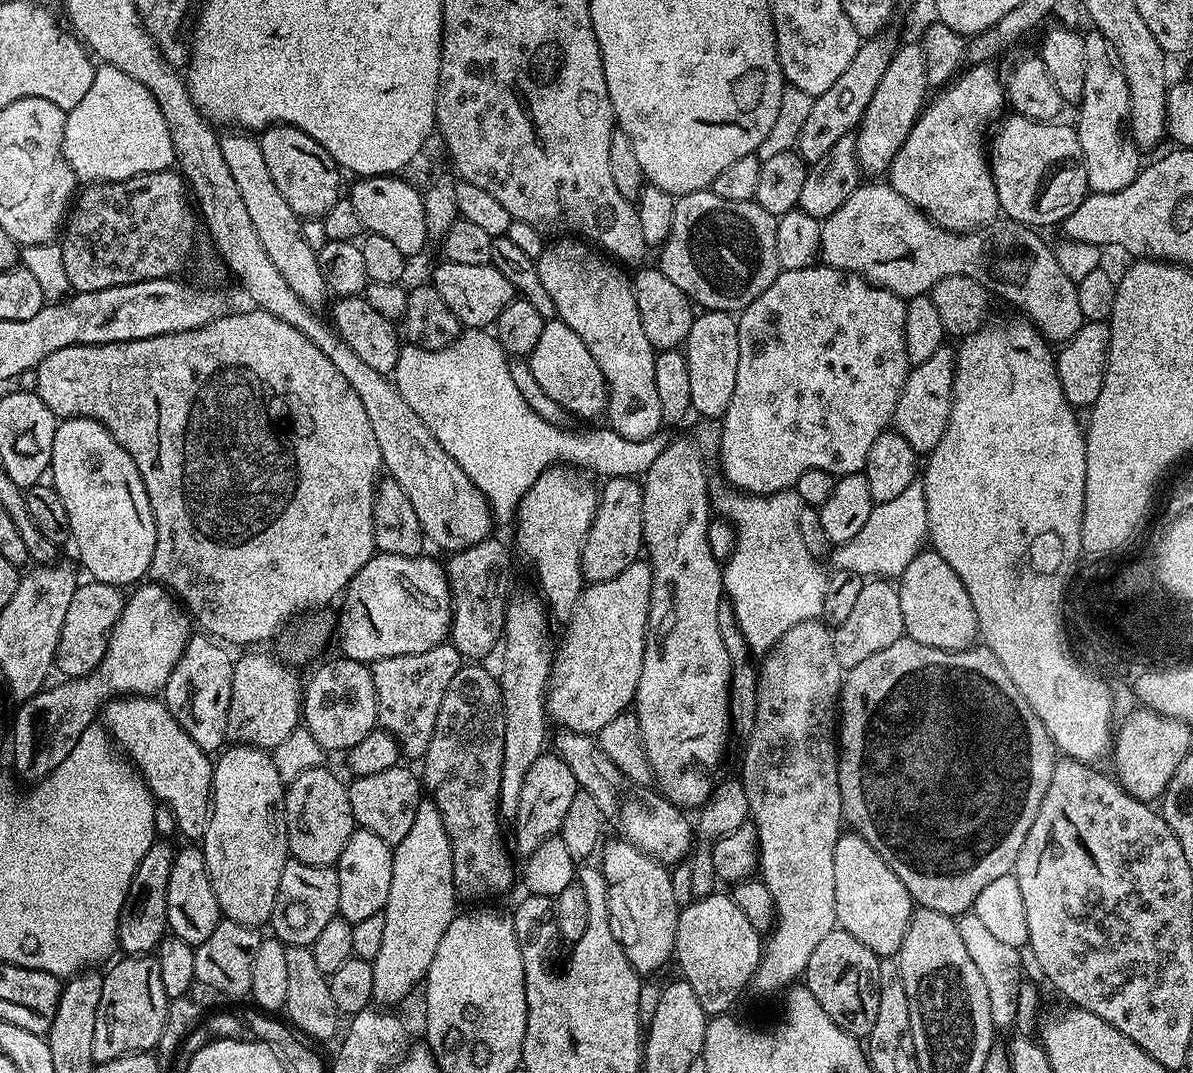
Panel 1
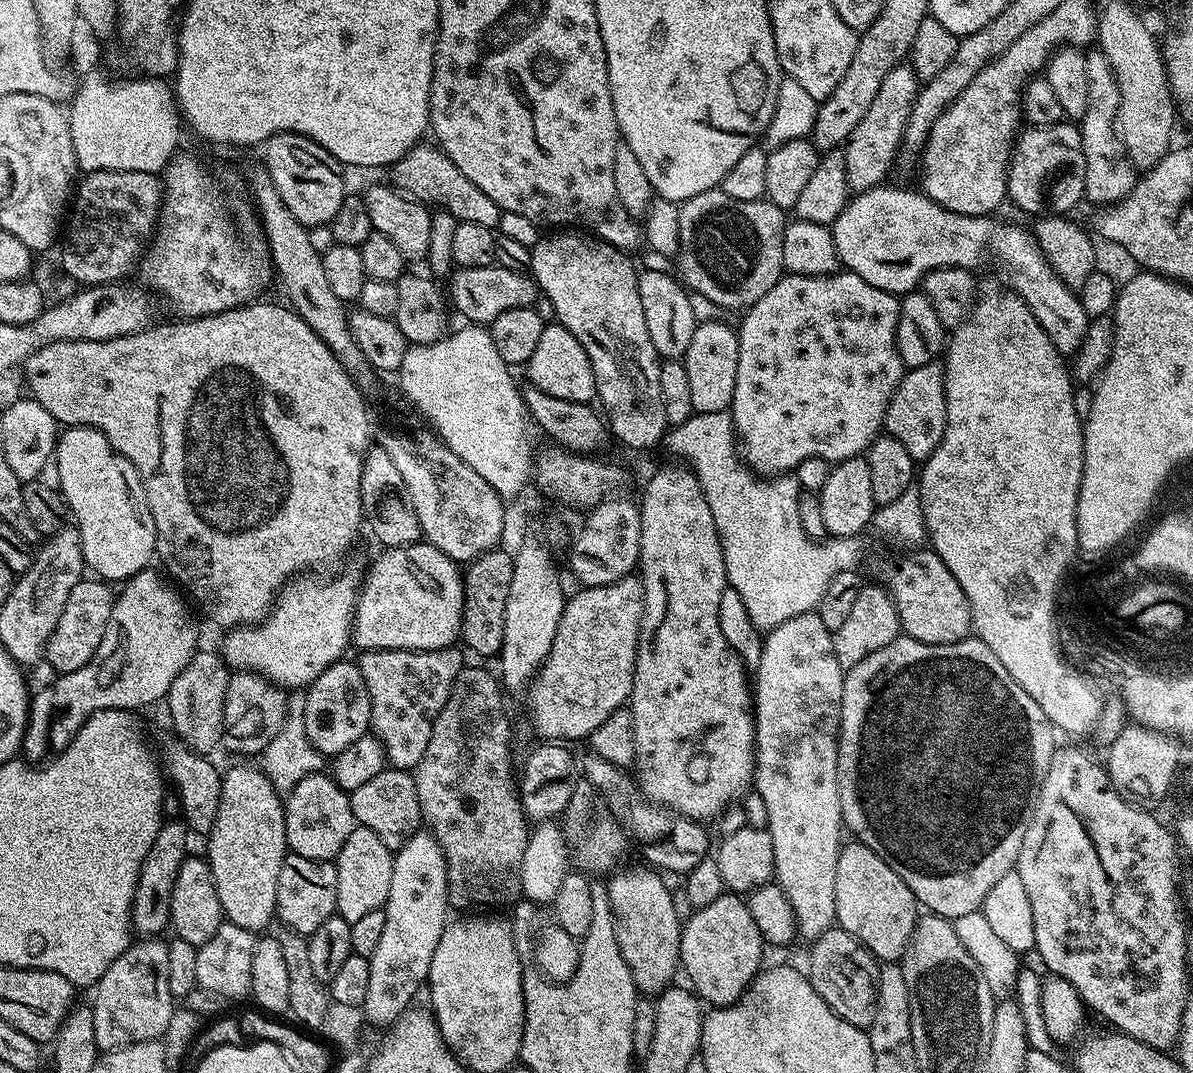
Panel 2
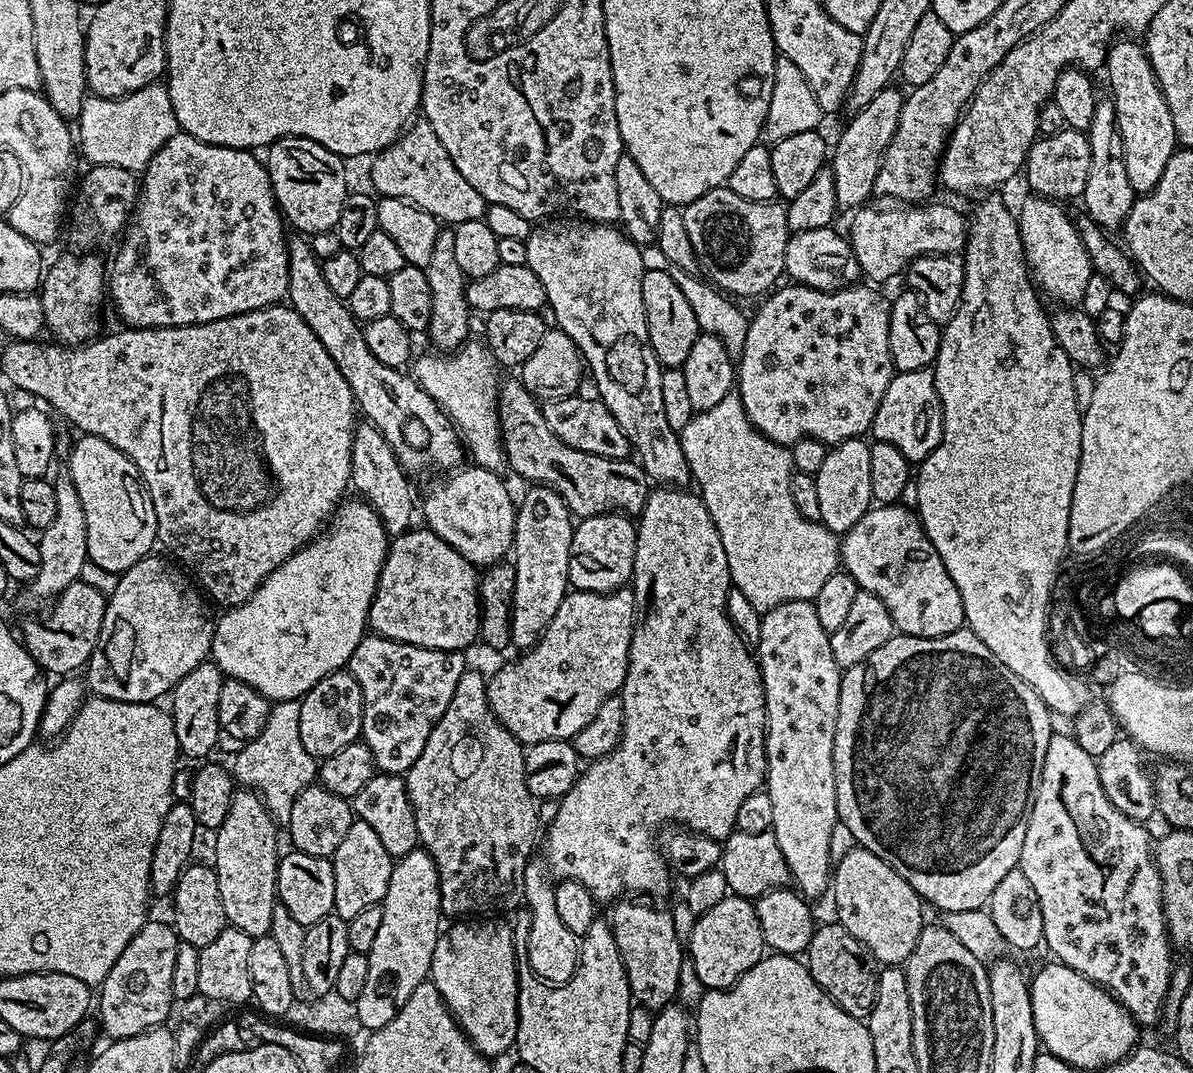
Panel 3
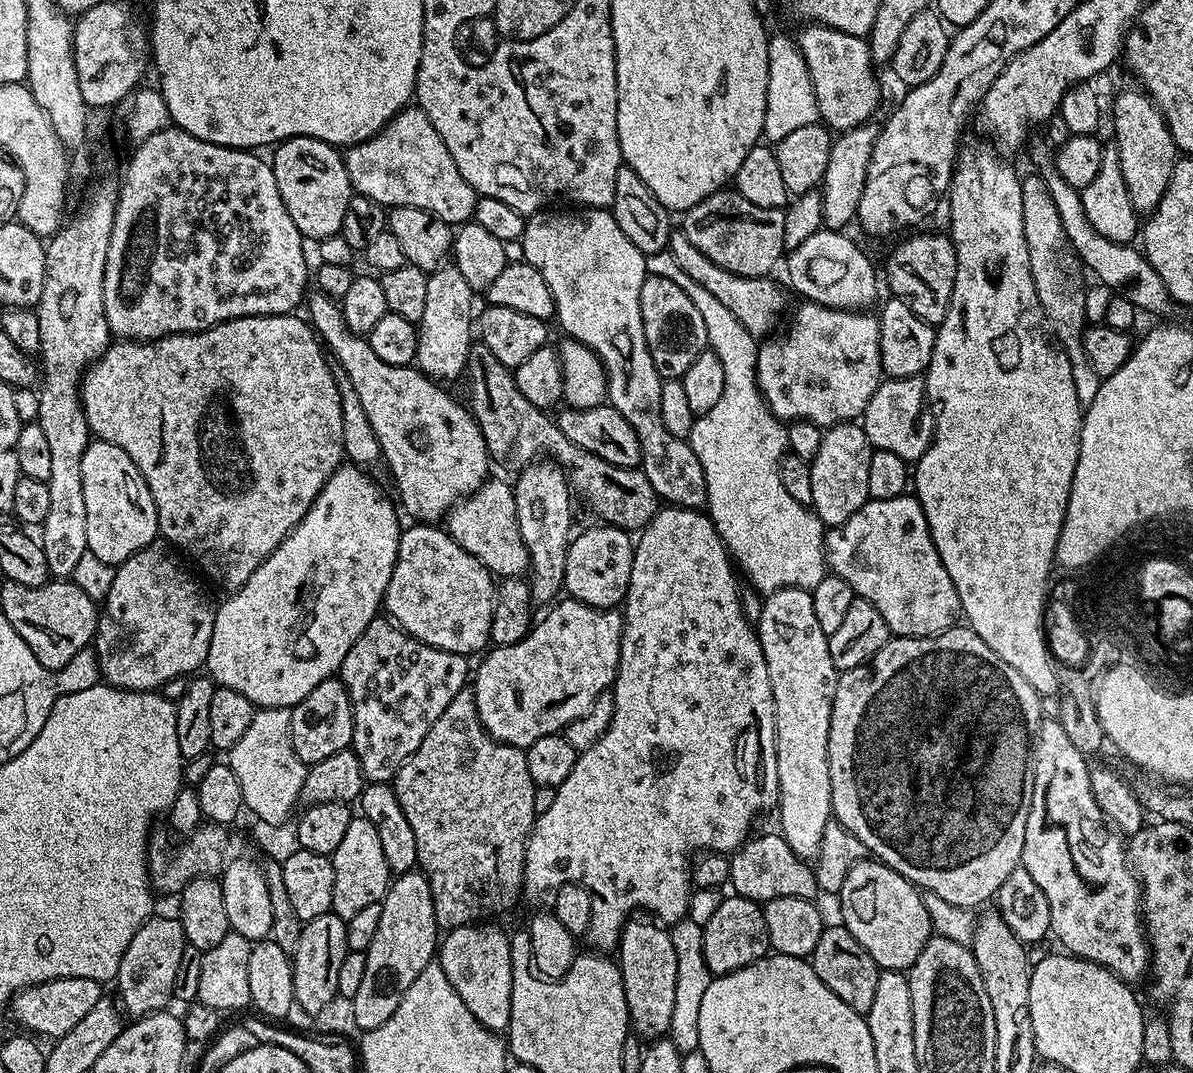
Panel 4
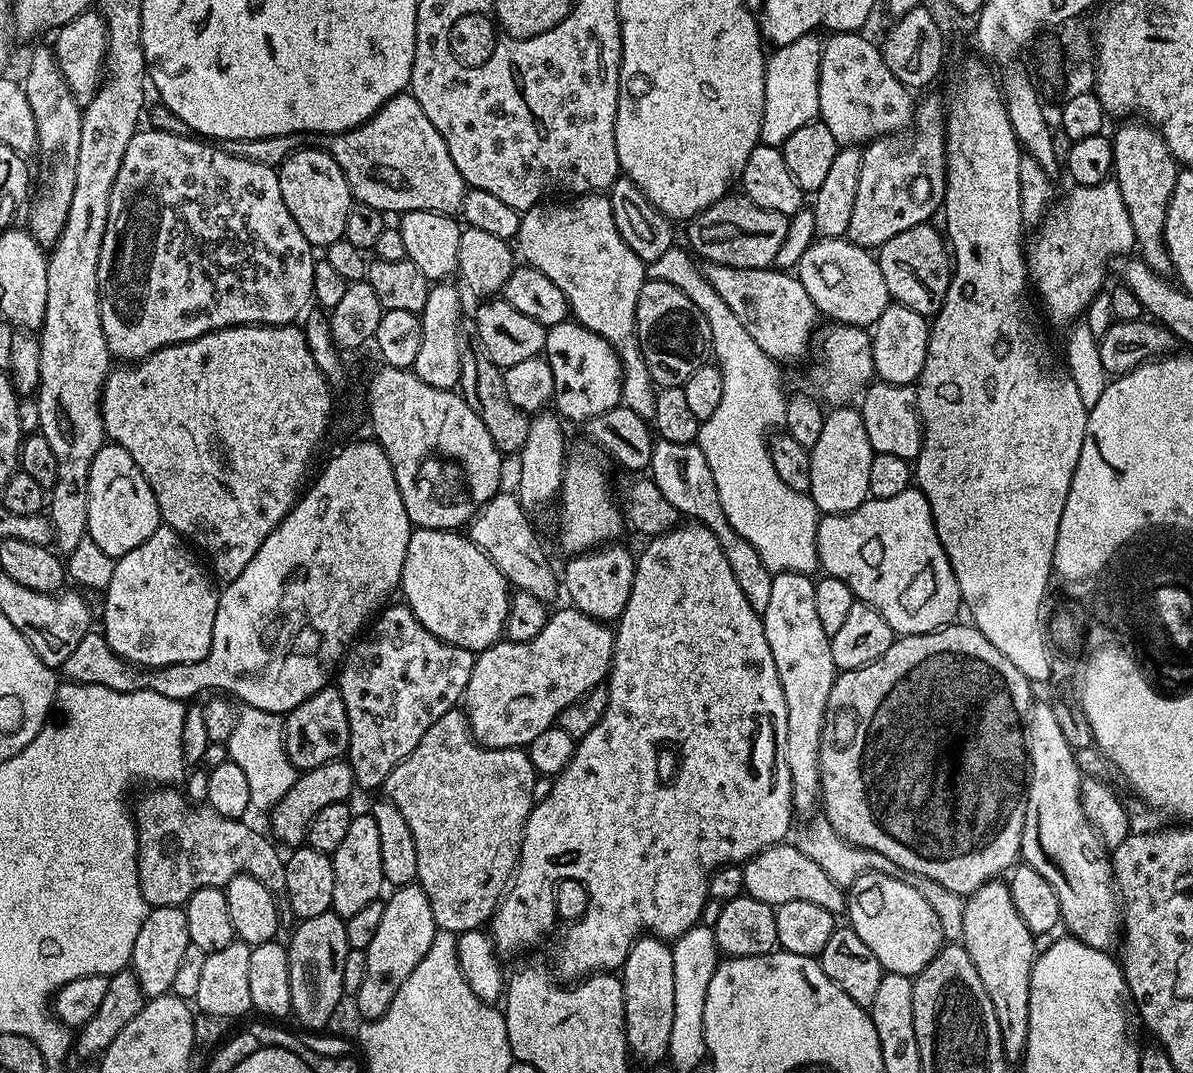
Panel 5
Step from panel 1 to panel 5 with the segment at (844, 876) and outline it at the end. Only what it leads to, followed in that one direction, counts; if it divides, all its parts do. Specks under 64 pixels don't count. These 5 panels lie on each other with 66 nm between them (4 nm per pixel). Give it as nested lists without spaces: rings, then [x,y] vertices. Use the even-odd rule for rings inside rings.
[[[866,872],[846,892],[847,923],[870,946],[885,972],[915,977],[932,961],[946,941],[938,914],[906,882],[884,873]]]

